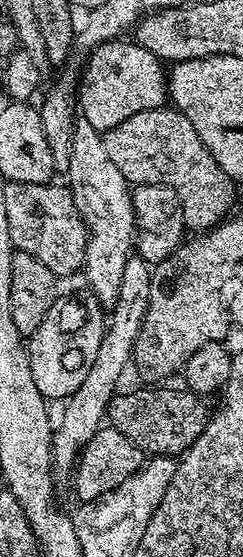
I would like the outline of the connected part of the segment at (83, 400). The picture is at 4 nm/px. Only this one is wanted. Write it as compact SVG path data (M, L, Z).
M139 256L126 260L126 269L122 271L122 288L118 288L118 300L110 308L110 317L104 327L94 368L86 372L86 380L82 380L82 385L69 398L63 399L64 411L52 432L52 465L57 471L71 471L84 445L105 425L108 405L117 393L116 385L124 374L124 365L132 362L132 349L136 346L136 338L140 335L144 317L148 315L151 275L152 266L143 262Z

